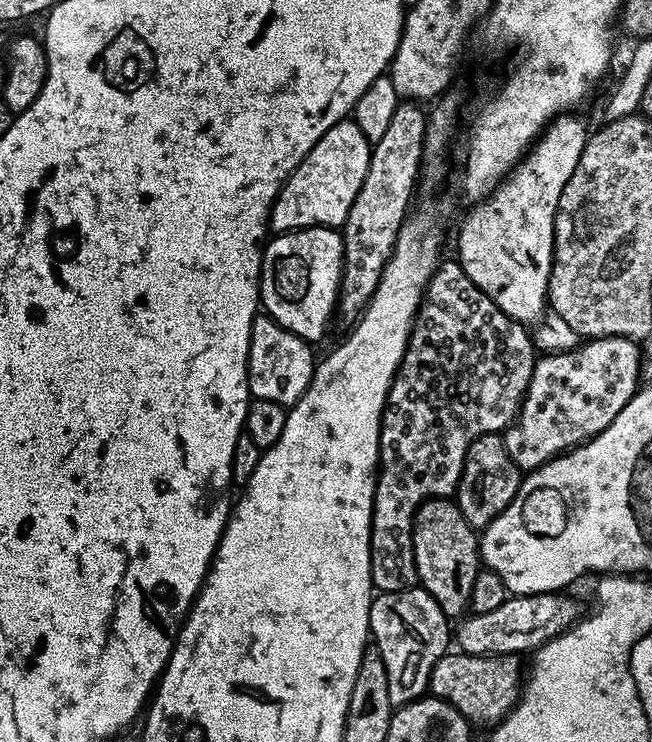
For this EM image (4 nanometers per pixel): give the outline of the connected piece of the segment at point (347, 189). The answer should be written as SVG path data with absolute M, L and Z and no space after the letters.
M345 118L339 120L306 154L306 158L292 171L290 178L282 186L282 190L276 196L272 203L272 210L268 213L268 223L273 233L297 232L299 228L322 228L339 229L346 222L350 214L350 206L354 206L354 198L358 198L358 190L362 190L362 182L366 182L366 174L370 166L370 154L372 153L372 144L358 130L355 120Z

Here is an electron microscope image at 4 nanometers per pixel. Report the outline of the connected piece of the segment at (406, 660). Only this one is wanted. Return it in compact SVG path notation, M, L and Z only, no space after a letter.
M419 586L401 592L382 592L372 597L368 630L371 643L381 652L385 663L392 705L419 700L428 692L434 666L450 648L450 618L442 606L438 606L432 595Z

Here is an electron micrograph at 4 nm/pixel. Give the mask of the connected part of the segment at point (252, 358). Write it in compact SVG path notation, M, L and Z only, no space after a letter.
M267 314L257 315L250 330L250 354L248 355L248 390L257 400L269 400L285 406L296 404L308 383L312 381L314 359L309 341L288 332Z

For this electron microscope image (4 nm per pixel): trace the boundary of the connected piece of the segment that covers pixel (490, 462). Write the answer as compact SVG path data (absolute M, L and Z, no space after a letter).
M500 434L479 436L468 448L468 453L462 466L460 485L456 488L454 497L456 505L462 510L462 518L472 528L483 530L518 494L518 486L522 479L522 470L506 454L504 437Z

